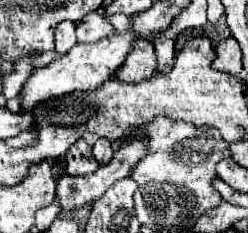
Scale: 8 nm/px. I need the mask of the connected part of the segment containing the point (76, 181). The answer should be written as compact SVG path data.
M138 139L138 143L128 143L118 151L118 155L112 157L108 165L102 165L98 171L90 175L64 175L60 177L56 185L56 195L60 201L62 211L76 211L82 207L94 205L96 199L102 197L102 193L114 185L118 179L124 179L130 175L130 167L146 153L146 141Z

